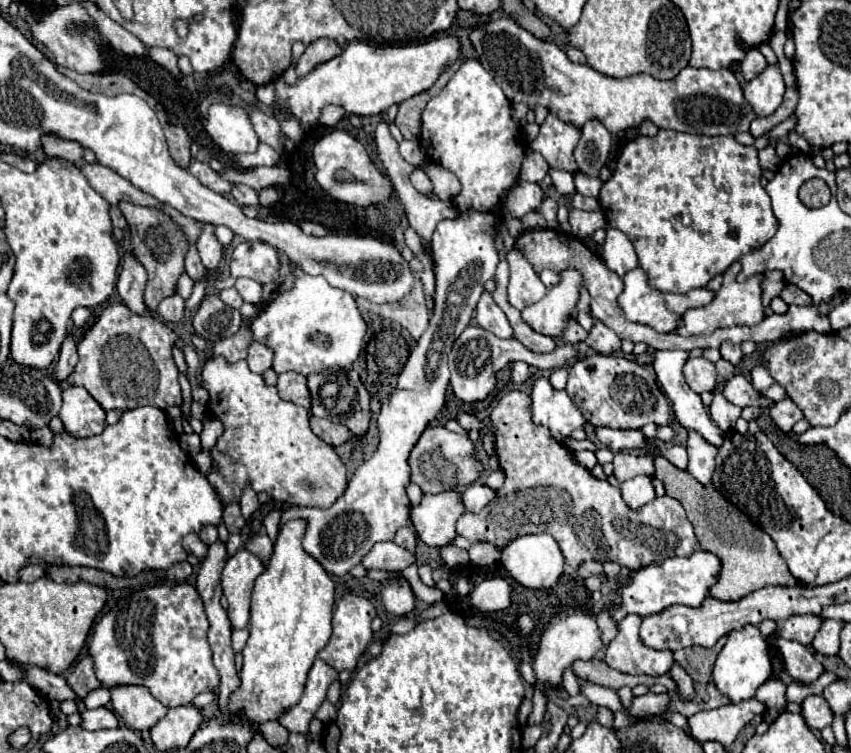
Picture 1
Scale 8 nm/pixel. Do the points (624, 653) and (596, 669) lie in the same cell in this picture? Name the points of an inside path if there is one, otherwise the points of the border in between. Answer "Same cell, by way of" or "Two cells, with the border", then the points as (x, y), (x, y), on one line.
Two cells, with the border (602, 656), (604, 661), (610, 667), (613, 667), (613, 670), (621, 671), (621, 674), (646, 674), (652, 677), (669, 674)

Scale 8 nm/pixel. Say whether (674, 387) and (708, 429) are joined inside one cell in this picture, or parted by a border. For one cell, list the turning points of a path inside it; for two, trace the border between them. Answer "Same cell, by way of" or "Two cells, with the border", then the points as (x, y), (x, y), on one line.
Same cell, by way of (685, 411)

